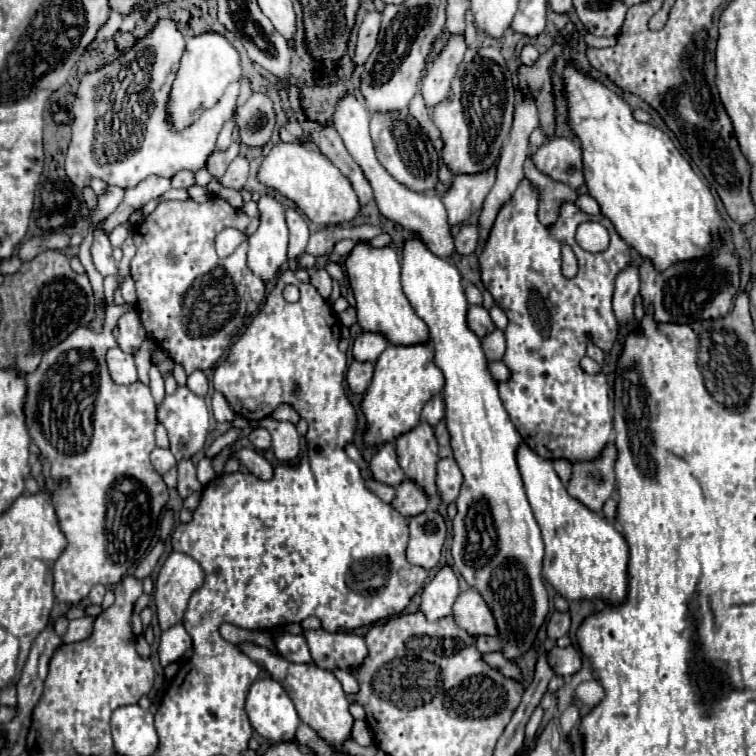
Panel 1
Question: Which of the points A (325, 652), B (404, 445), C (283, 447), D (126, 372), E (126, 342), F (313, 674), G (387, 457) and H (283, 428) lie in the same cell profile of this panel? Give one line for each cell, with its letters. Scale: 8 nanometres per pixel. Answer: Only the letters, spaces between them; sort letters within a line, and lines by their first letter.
A
B
C H
D
E
F
G

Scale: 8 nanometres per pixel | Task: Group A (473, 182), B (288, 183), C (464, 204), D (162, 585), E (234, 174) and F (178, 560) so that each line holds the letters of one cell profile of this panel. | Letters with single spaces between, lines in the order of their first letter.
A C
B
D F
E

